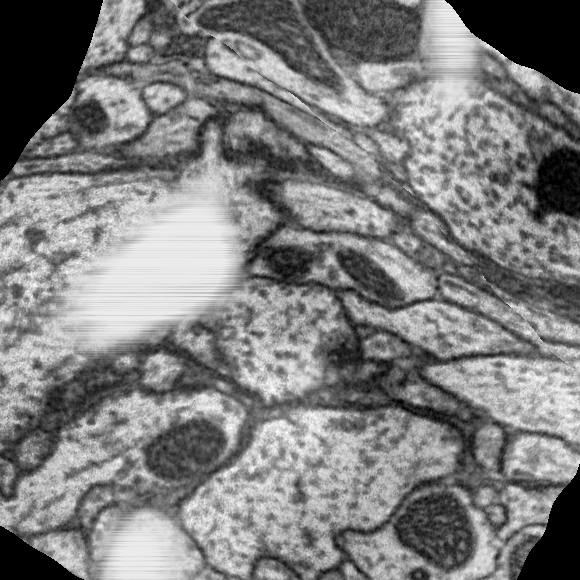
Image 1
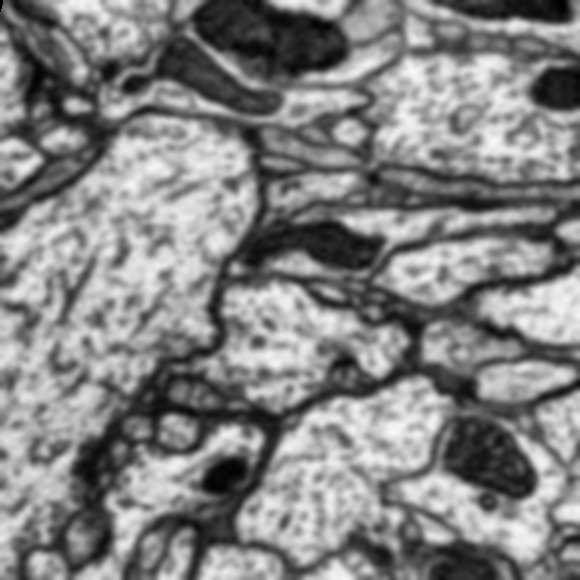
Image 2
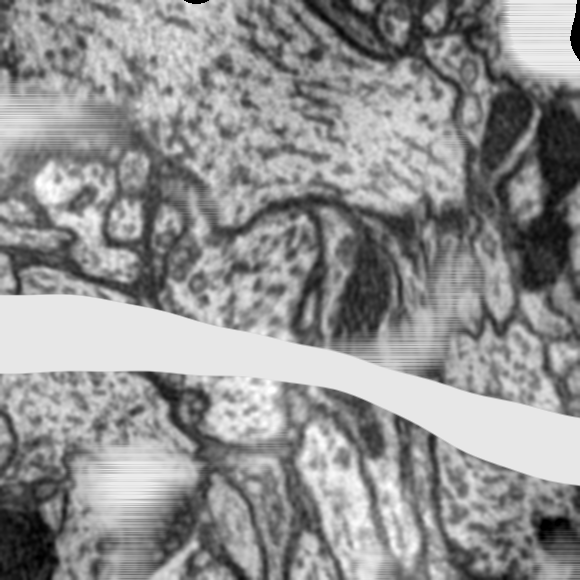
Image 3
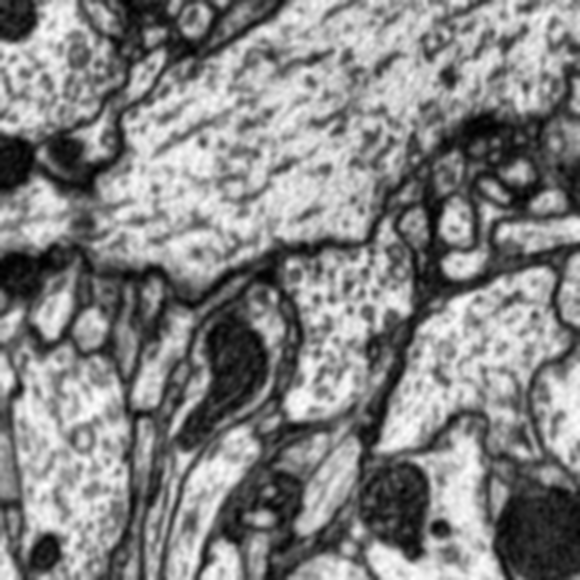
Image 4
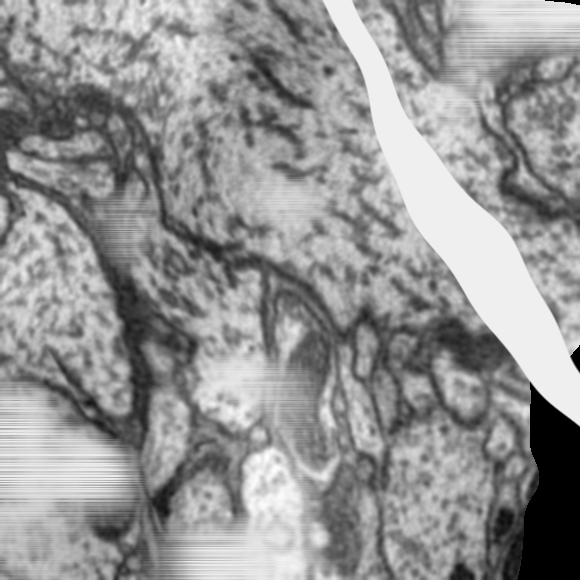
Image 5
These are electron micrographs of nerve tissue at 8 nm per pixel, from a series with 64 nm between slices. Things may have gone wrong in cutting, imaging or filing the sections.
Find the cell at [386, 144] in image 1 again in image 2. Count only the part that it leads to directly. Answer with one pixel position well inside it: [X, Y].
[350, 132]

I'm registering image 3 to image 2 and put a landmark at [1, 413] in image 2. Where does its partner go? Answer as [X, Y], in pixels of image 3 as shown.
[144, 12]

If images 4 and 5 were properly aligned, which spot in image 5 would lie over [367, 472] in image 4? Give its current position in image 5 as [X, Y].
[134, 450]

